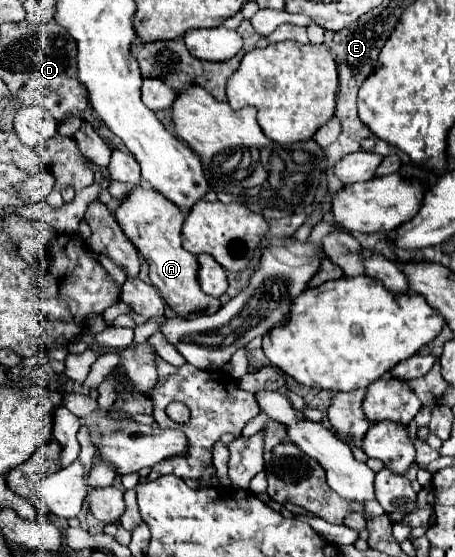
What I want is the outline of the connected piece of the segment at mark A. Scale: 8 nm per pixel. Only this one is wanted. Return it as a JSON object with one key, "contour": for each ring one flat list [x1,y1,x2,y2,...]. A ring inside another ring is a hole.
{"contour":[[134,187,126,195,126,199,118,205,116,221,148,261,150,283,160,291,162,299,180,317,196,317,202,313,210,313,210,309,222,307,220,299,206,295,198,287,198,261,196,261,196,255,190,255,190,251,182,247,184,215,174,203,170,203,164,195,160,195,154,189]]}

